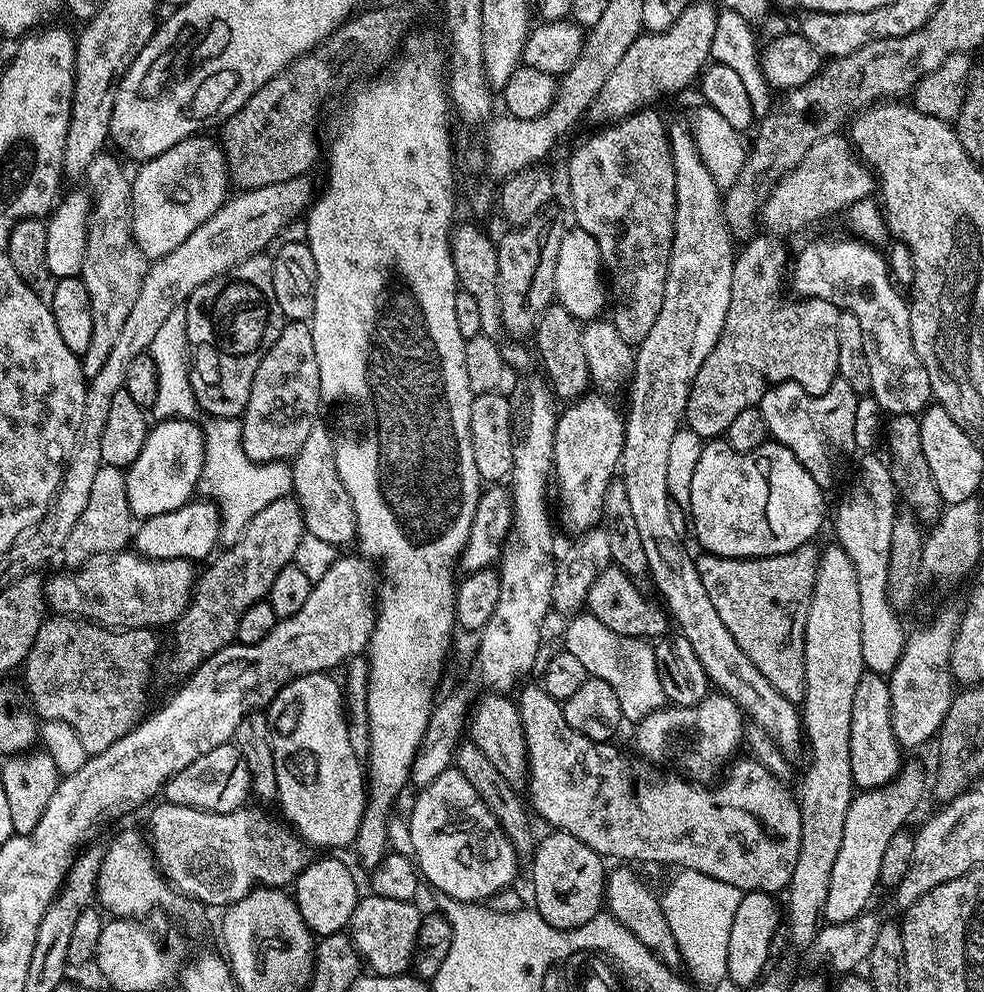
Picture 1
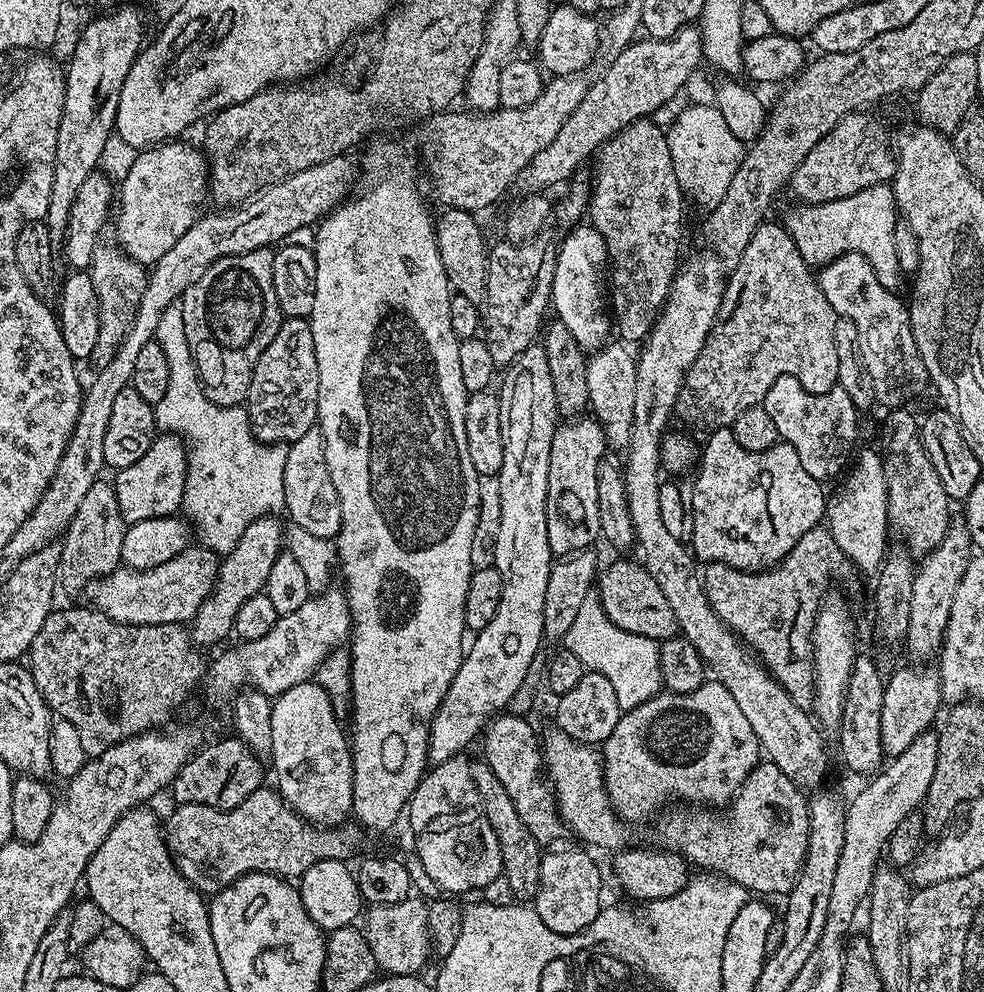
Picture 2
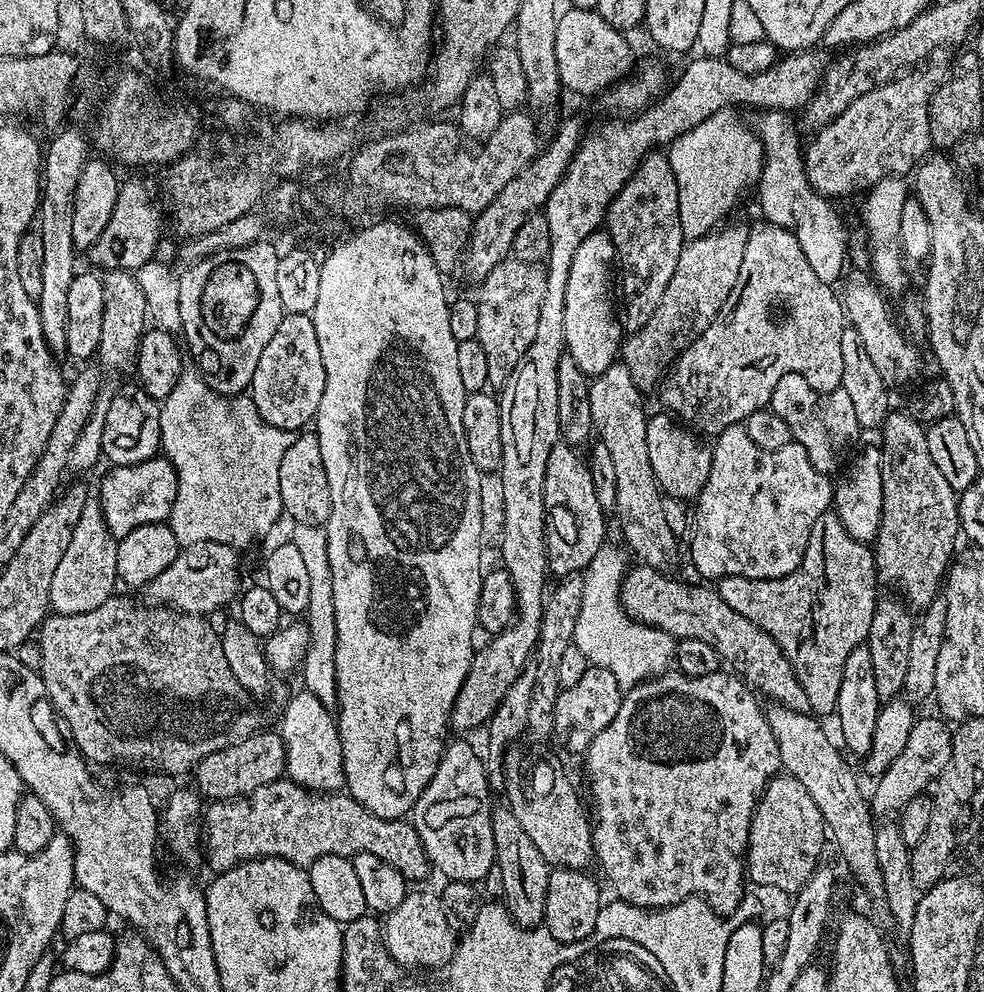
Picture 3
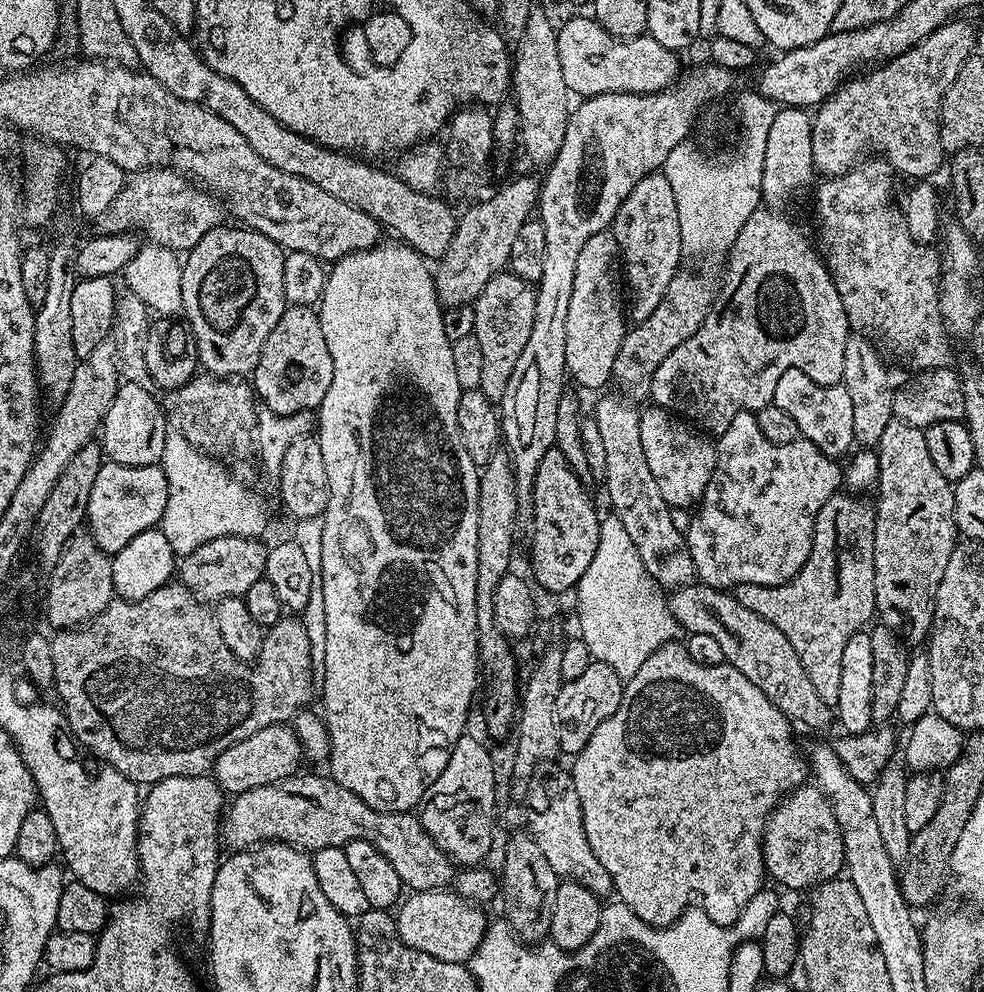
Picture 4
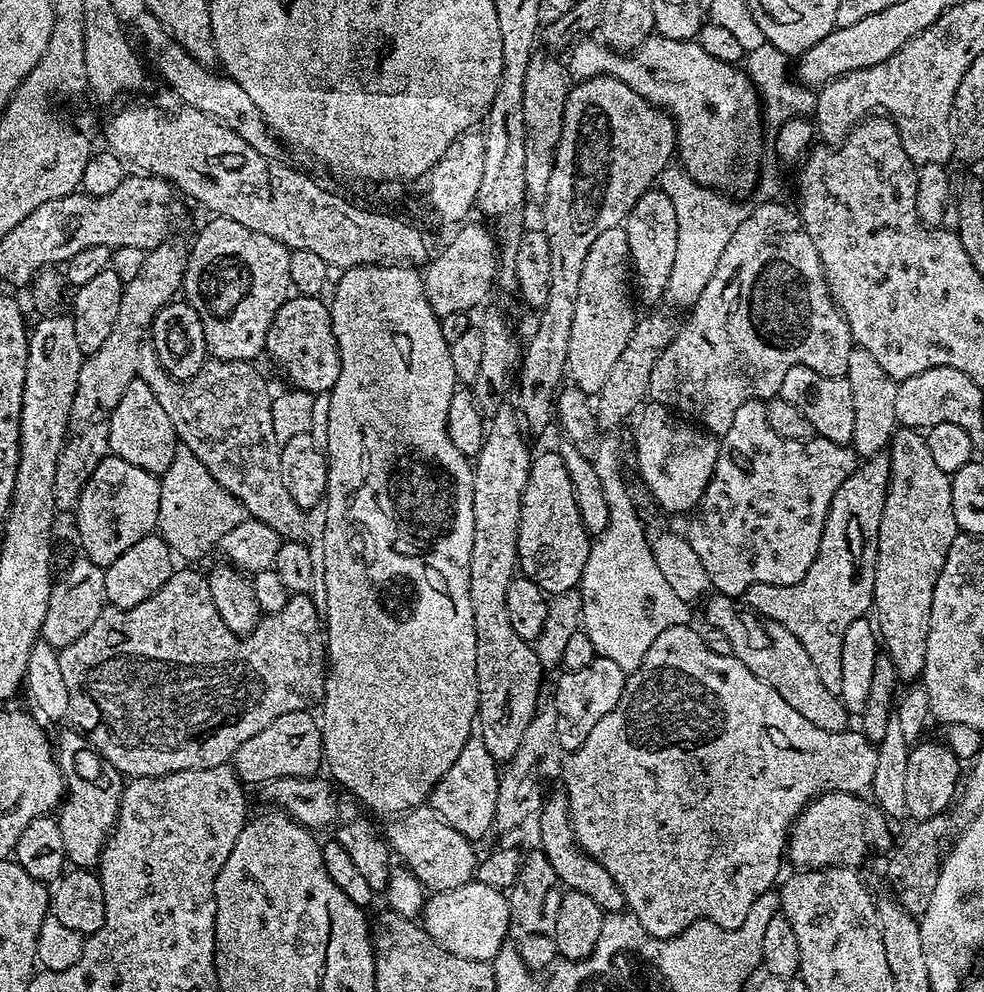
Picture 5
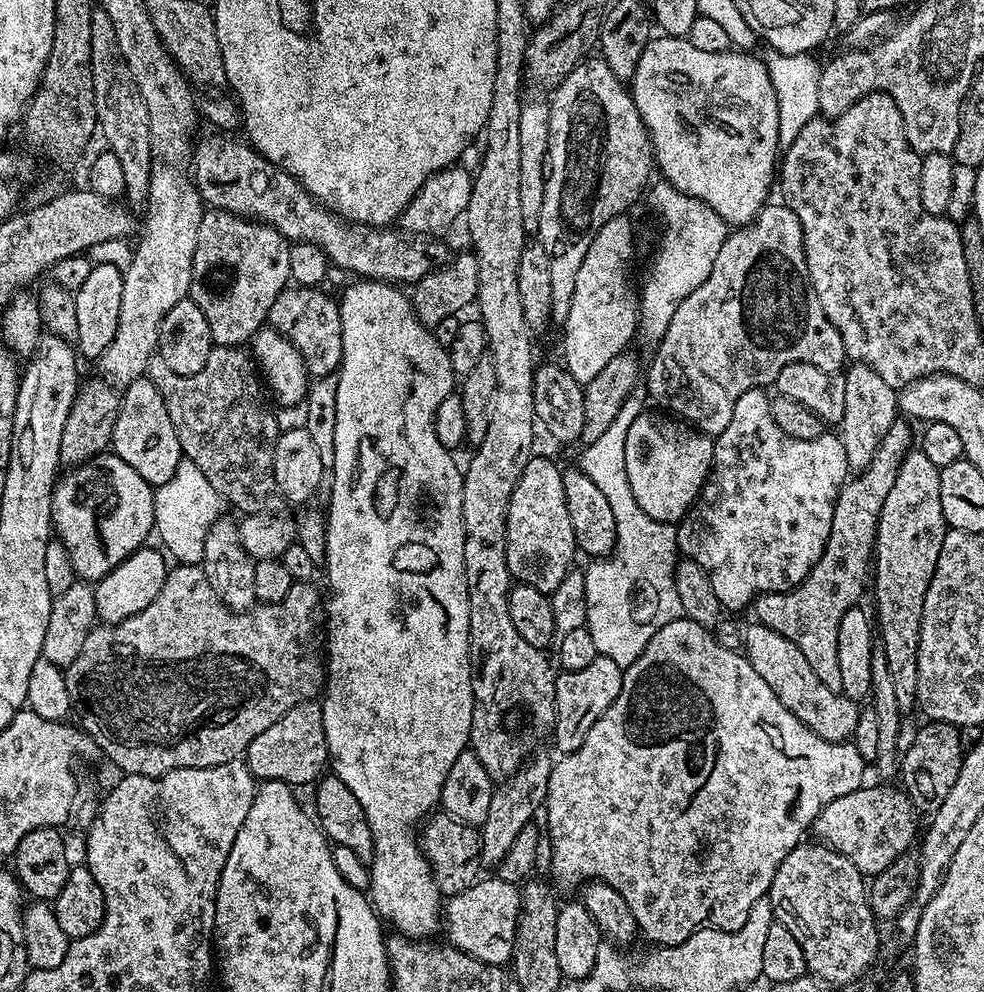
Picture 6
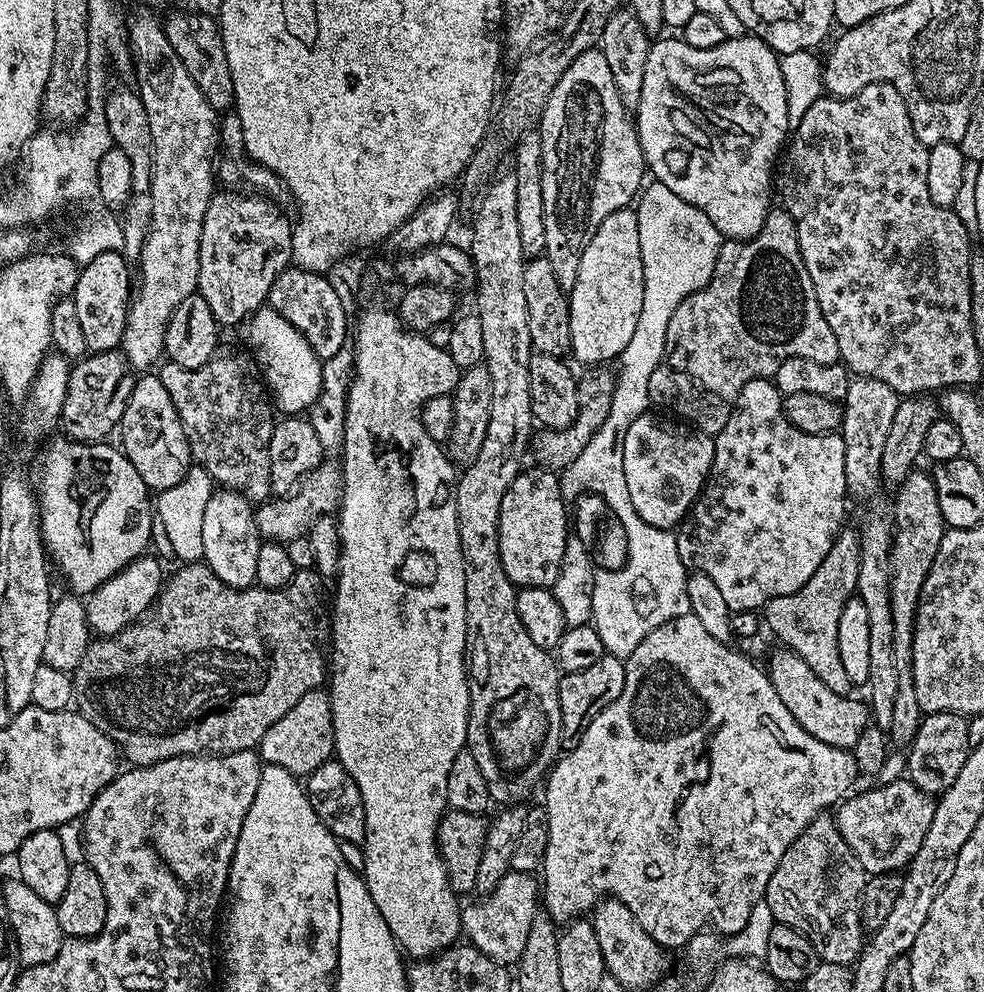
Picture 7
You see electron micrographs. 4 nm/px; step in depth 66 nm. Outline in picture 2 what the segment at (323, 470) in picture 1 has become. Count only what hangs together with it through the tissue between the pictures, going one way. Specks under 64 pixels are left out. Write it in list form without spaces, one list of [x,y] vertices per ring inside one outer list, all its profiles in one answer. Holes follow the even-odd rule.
[[[312,427],[302,438],[287,445],[286,474],[284,475],[283,511],[288,511],[289,521],[317,538],[331,541],[340,532],[342,510],[338,502],[338,490],[334,490],[334,478],[326,466],[326,450],[319,427]]]

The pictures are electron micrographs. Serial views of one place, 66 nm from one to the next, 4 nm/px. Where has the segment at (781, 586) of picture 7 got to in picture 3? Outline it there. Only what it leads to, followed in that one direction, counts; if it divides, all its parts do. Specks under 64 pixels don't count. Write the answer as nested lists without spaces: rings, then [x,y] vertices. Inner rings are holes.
[[[735,424],[726,430],[722,430],[719,436],[715,437],[711,445],[712,461],[710,462],[710,478],[706,478],[706,486],[702,486],[699,496],[694,501],[696,507],[696,525],[692,528],[692,564],[700,576],[705,576],[705,581],[718,582],[724,576],[737,576],[738,578],[754,578],[755,580],[769,580],[770,578],[782,578],[789,576],[802,562],[802,554],[806,550],[806,542],[810,538],[810,530],[814,530],[814,522],[823,512],[833,507],[833,481],[823,472],[819,472],[810,462],[806,450],[795,442],[782,446],[782,450],[762,450],[762,446],[756,446],[746,434],[743,424]]]

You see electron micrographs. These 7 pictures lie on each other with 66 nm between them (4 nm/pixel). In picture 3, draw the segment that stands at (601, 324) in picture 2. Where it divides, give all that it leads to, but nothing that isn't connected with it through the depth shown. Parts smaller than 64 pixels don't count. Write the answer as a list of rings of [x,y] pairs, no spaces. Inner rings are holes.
[[[597,230],[583,240],[578,250],[574,250],[574,262],[570,262],[570,276],[566,278],[564,347],[566,355],[574,358],[578,367],[590,378],[617,363],[622,352],[622,324],[618,319],[618,308],[612,305],[616,263],[610,234],[606,230]]]

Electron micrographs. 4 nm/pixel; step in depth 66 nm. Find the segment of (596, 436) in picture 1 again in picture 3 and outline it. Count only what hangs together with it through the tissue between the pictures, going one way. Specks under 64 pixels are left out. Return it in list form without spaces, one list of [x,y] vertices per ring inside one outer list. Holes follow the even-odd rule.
[[[561,442],[552,447],[550,458],[546,458],[546,478],[544,479],[544,541],[546,542],[546,554],[548,555],[548,571],[556,578],[583,573],[584,569],[588,567],[588,563],[594,558],[594,554],[598,554],[598,550],[605,547],[606,544],[606,540],[604,540],[604,520],[606,520],[606,514],[598,506],[598,498],[594,494],[594,478],[590,478],[587,459],[583,455],[579,456],[576,452],[579,451],[573,445]]]

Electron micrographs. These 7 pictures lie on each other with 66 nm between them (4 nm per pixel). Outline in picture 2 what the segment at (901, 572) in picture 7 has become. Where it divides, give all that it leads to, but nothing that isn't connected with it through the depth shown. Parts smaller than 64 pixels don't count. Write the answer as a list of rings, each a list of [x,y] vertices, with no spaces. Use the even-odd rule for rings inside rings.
[[[906,408],[891,409],[886,414],[888,416],[884,424],[888,429],[886,450],[882,454],[889,502],[888,527],[895,539],[913,557],[923,558],[934,551],[946,537],[954,521],[953,505],[942,487],[933,462],[926,454],[924,440],[921,438],[921,423],[908,411]]]

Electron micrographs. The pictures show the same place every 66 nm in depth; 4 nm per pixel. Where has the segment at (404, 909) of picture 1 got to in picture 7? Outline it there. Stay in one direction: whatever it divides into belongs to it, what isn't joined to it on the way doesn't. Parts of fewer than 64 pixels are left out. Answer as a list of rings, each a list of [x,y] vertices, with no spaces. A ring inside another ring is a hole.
[[[507,872],[494,891],[487,893],[477,904],[463,909],[460,926],[467,943],[505,966],[519,965],[526,937],[538,915],[538,880],[531,872]]]

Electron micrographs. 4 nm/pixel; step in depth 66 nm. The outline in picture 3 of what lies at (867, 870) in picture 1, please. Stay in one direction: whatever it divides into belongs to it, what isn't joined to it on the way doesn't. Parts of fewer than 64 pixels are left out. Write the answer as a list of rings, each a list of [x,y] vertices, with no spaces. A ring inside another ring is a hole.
[[[937,715],[922,716],[916,720],[906,740],[905,749],[875,781],[874,792],[870,794],[870,807],[875,815],[899,813],[910,798],[921,795],[935,783],[938,774],[950,760],[952,733],[949,725]]]

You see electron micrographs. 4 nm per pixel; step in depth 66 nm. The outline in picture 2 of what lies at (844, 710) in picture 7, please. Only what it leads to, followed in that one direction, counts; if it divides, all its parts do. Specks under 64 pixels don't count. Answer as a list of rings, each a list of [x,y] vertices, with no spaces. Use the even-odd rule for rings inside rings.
[[[616,560],[605,572],[603,569],[598,578],[598,599],[610,622],[630,634],[645,636],[657,642],[677,635],[678,625],[674,610],[666,594],[658,588],[658,582],[644,569],[643,563]]]

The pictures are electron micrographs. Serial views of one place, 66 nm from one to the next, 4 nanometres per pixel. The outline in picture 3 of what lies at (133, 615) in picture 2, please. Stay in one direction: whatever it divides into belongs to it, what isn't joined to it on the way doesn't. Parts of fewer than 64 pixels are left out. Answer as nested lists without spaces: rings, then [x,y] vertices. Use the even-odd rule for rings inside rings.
[[[195,542],[181,547],[170,566],[142,588],[143,599],[149,605],[175,608],[178,612],[189,612],[191,616],[207,617],[219,613],[220,607],[231,600],[233,603],[241,591],[240,556],[237,549],[222,542]]]

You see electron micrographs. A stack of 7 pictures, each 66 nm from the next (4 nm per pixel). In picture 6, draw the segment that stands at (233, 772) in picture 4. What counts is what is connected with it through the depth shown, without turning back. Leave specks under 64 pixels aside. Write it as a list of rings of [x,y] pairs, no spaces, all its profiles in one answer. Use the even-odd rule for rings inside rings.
[[[311,699],[286,710],[286,714],[282,714],[282,718],[274,722],[274,726],[262,730],[262,734],[258,734],[254,742],[250,742],[246,763],[253,776],[260,782],[281,780],[284,784],[299,786],[319,781],[330,764],[321,705]]]

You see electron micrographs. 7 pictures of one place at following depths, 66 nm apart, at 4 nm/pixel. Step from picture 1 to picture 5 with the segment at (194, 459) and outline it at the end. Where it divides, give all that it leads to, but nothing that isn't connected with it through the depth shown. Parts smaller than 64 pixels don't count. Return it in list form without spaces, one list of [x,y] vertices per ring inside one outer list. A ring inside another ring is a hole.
[[[107,456],[90,474],[86,486],[76,500],[76,536],[83,555],[90,562],[112,564],[139,539],[153,535],[159,518],[160,482],[153,473],[130,466],[122,458]]]

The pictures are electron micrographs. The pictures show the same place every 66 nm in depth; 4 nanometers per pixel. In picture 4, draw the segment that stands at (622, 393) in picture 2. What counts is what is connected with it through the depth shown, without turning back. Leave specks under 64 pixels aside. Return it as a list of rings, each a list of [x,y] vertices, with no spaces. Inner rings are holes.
[[[623,395],[604,396],[596,404],[594,418],[598,422],[598,431],[602,434],[602,443],[606,449],[606,470],[602,483],[608,487],[608,500],[612,503],[611,511],[626,526],[630,540],[634,542],[634,550],[638,550],[638,558],[642,558],[642,566],[648,575],[664,590],[675,590],[697,579],[694,558],[690,558],[688,541],[685,533],[676,529],[673,509],[668,507],[666,498],[658,491],[658,482],[654,482],[654,474],[650,474],[650,466],[646,466],[646,450],[642,450],[642,430],[640,429],[641,409],[633,401]]]

